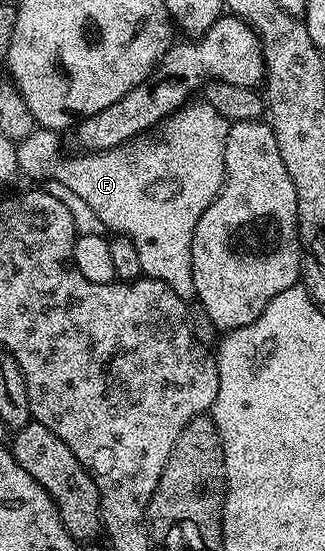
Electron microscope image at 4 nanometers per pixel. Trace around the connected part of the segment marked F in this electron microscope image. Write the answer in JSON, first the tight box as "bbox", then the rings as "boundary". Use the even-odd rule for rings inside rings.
{"bbox":[17,100,230,295],"boundary":[[[191,100],[175,110],[165,122],[157,127],[154,136],[139,136],[111,150],[95,150],[79,153],[79,158],[70,158],[62,162],[58,151],[59,135],[53,130],[35,128],[22,142],[17,143],[18,169],[30,178],[55,178],[58,182],[45,183],[44,188],[68,212],[72,212],[72,224],[78,234],[96,236],[102,234],[102,222],[115,235],[125,236],[136,246],[140,256],[140,268],[147,278],[155,278],[177,294],[185,295],[193,291],[192,264],[190,263],[190,241],[200,216],[214,202],[214,197],[222,191],[222,182],[226,179],[224,164],[224,144],[230,131],[230,123],[212,104],[205,100]]]}

